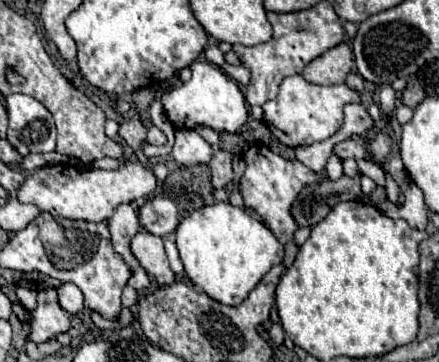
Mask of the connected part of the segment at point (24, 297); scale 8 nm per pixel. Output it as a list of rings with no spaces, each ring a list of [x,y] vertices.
[[[18,287],[16,293],[18,293],[20,303],[22,303],[28,311],[34,311],[34,309],[36,309],[36,291],[26,289],[26,287]]]

